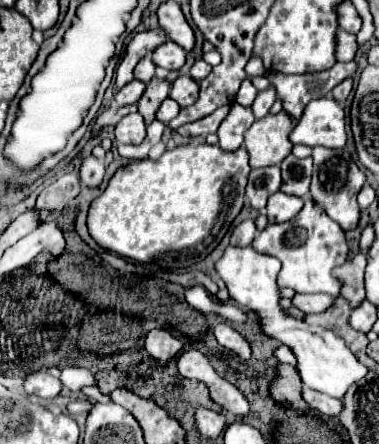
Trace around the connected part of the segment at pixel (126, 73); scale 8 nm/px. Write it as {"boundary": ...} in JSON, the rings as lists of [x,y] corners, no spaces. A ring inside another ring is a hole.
{"boundary":[[[147,29],[147,31],[139,31],[133,35],[133,39],[127,43],[125,47],[125,55],[117,67],[117,89],[121,89],[121,85],[129,83],[133,79],[133,69],[135,65],[151,51],[155,51],[163,41],[167,39],[167,35],[163,35],[163,29]]]}

